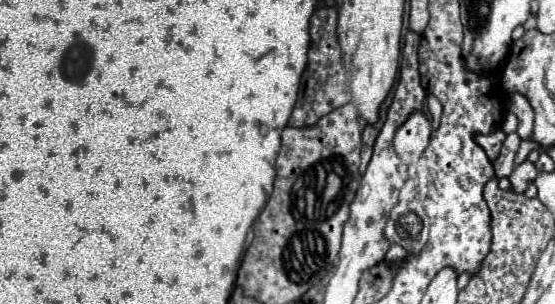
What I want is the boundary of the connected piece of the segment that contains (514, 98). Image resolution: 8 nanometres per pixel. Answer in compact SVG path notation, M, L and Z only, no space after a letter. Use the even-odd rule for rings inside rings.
M520 93L510 95L508 111L512 111L518 117L518 121L520 121L518 131L516 131L520 135L520 139L528 139L532 135L532 129L534 129L534 111L528 105L528 99L522 97Z

